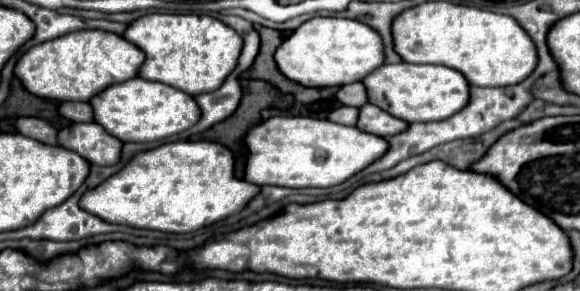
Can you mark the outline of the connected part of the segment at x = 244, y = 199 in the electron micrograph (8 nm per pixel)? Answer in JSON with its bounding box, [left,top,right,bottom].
[81,140,261,234]

